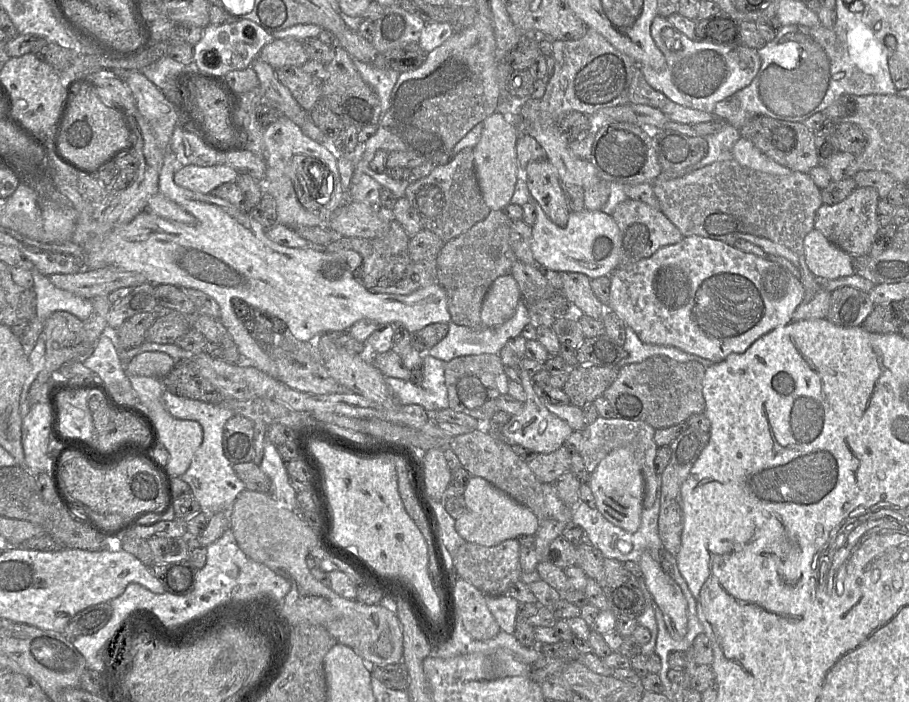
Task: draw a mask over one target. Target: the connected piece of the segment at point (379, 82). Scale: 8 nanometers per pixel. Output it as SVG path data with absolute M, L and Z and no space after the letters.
M354 60L354 64L363 81L376 93L382 117L389 109L390 96L400 73L393 69L376 68L358 60Z

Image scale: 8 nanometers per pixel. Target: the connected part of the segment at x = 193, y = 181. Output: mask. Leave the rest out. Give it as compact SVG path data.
M220 161L209 167L181 166L174 173L174 182L186 189L209 194L223 183L235 182L238 175L237 170Z

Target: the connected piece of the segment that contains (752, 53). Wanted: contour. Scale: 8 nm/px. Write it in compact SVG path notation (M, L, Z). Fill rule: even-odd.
M660 15L653 19L650 26L651 36L665 56L665 67L661 70L655 70L649 66L638 65L646 82L672 102L713 113L716 103L748 86L758 73L761 66L758 52L744 45L717 45L691 40L675 29L675 35L681 40L682 48L678 51L668 49L662 39L661 32L663 29L673 27L667 18Z

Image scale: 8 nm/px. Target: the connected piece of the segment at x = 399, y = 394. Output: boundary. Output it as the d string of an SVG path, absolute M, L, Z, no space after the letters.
M427 353L423 357L421 380L416 380L412 374L411 380L386 377L386 382L397 403L420 405L428 412L436 412L449 408L445 365L444 361Z

